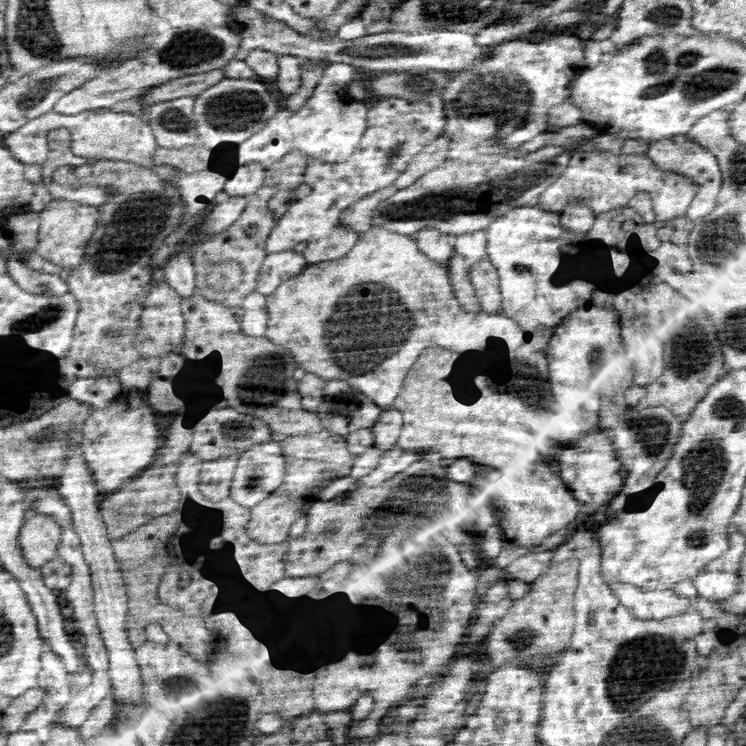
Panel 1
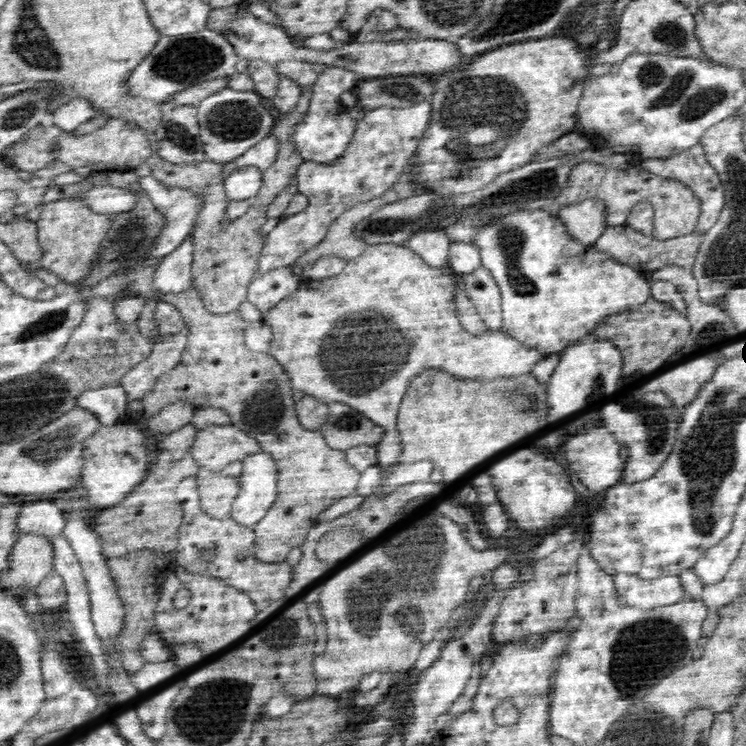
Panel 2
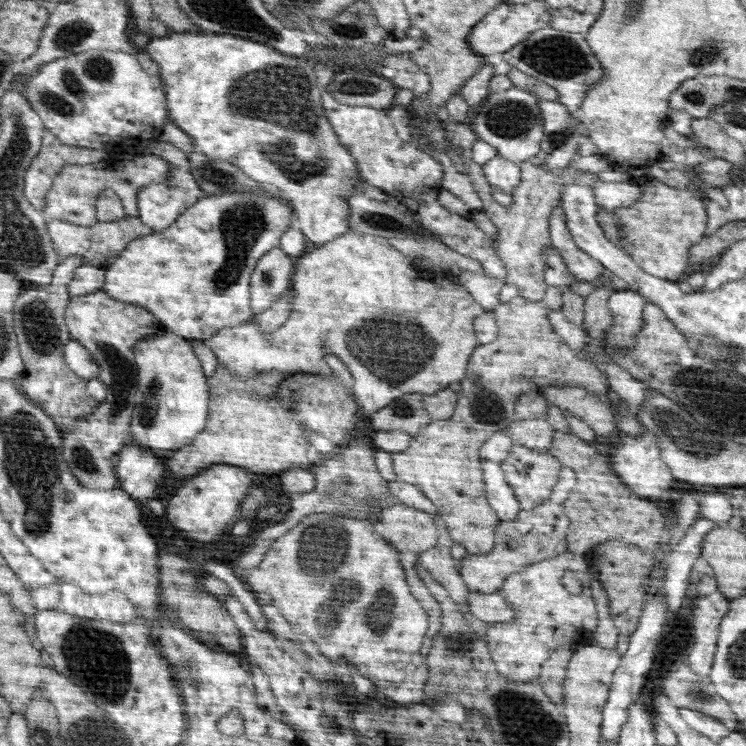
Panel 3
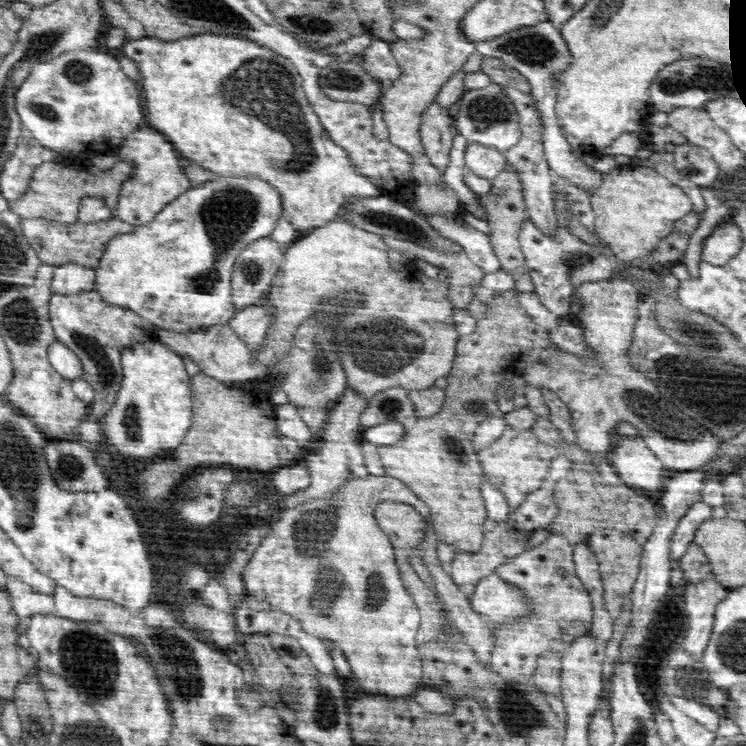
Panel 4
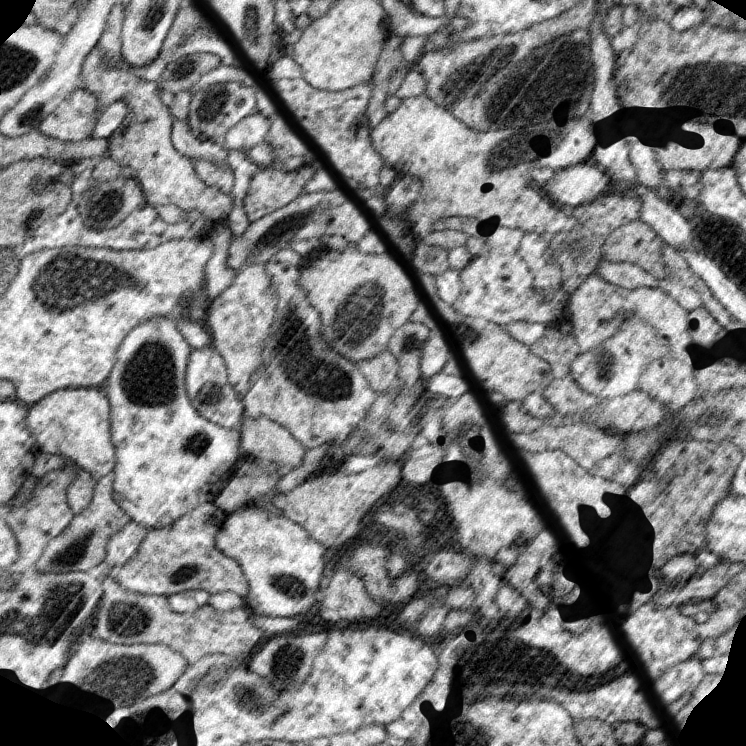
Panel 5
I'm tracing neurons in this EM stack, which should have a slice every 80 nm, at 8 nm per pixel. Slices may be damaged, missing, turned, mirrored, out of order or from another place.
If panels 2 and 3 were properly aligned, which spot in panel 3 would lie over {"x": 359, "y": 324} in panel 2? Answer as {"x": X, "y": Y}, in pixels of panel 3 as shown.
{"x": 392, "y": 313}

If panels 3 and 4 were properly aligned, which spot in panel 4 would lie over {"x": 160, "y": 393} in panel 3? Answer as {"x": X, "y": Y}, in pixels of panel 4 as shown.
{"x": 147, "y": 392}

